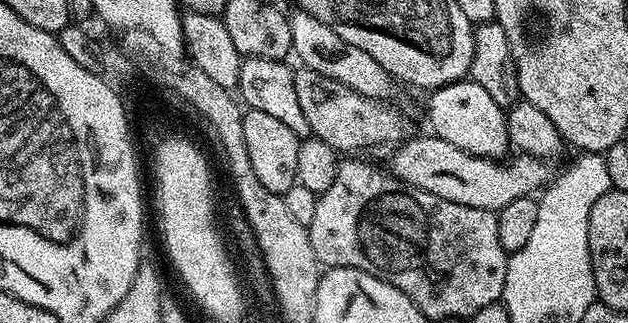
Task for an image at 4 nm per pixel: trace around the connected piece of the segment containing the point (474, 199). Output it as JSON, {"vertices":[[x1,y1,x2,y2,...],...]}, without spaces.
{"vertices":[[433,133,422,135,419,139,411,137,395,151,398,152,391,157,388,164,390,174,416,189,424,189,424,193,432,193,432,197,444,197,444,201,456,201,456,205,468,205,472,209,484,209,497,213,504,205,508,205,508,201,516,201,525,195,533,196,541,192,548,183,547,164,543,160,521,153,515,154,513,156,515,159,507,158,505,161,481,159,478,155,464,153,464,149,456,149,456,145,451,145,449,141,444,141,439,135]]}

